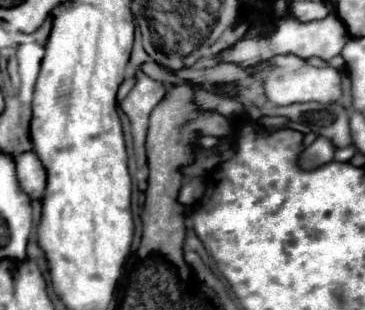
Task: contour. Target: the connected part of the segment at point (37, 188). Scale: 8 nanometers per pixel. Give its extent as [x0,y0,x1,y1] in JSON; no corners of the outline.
[16,150,46,200]

